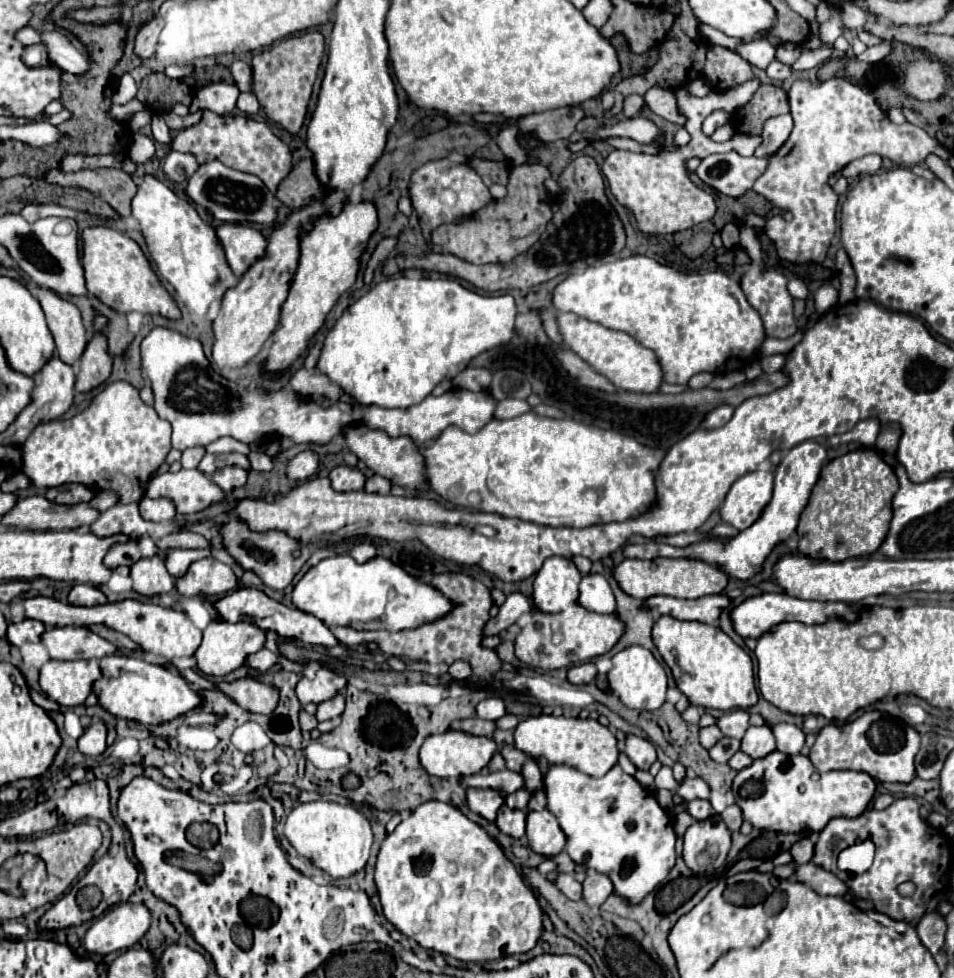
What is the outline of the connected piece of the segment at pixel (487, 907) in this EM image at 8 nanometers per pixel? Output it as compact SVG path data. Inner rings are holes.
M431 800L401 820L381 844L375 864L375 884L383 914L399 932L423 948L463 962L499 960L509 954L529 952L543 932L543 910L535 892L487 830L471 822L453 804Z

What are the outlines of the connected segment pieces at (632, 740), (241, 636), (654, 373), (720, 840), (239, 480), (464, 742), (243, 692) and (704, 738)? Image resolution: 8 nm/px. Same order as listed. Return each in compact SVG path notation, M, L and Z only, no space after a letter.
M629 734L627 736L627 744L625 744L625 754L629 756L629 760L635 764L635 768L639 770L649 770L651 764L657 760L657 752L655 752L655 746L645 740L645 738L639 738L635 734Z
M213 620L205 632L203 632L203 642L195 652L197 658L197 670L207 676L207 678L223 678L229 672L233 672L235 668L239 668L245 658L249 654L259 652L265 646L265 630L261 630L259 626L251 624L251 622L237 622L237 624L229 624L229 622L221 622L221 620Z
M557 314L557 326L563 336L563 344L573 350L581 360L585 360L595 372L603 374L611 384L629 392L657 392L663 382L663 372L655 360L655 354L641 346L635 338L625 332L609 330L597 322L585 320L577 314Z
M719 814L693 822L683 838L683 860L687 868L695 870L695 874L711 872L725 864L731 846L731 832Z
M227 466L223 470L219 469L213 474L213 480L223 488L225 492L246 484L248 472L238 466Z
M447 730L443 734L427 736L427 740L423 742L423 746L419 750L419 760L431 776L463 778L463 776L471 776L471 774L481 772L481 768L485 768L489 764L491 756L495 752L497 752L497 744L489 738L471 736L471 734L461 732L461 730Z
M251 676L233 682L215 682L215 688L235 700L241 708L255 714L273 714L279 704L279 690Z
M707 726L707 728L699 728L699 742L703 748L711 748L715 742L719 742L723 738L721 730L717 726Z

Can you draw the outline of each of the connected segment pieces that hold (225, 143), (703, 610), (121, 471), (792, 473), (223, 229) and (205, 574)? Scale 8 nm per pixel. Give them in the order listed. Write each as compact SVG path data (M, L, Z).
M203 110L201 122L179 130L179 134L171 142L171 150L193 154L197 164L219 160L229 168L255 174L271 192L277 190L279 182L291 170L291 150L287 148L287 144L283 144L265 122L255 122L253 118L243 114L219 116L211 110Z
M727 594L703 596L697 600L679 600L671 596L653 596L645 600L647 608L659 608L661 614L675 616L679 620L697 620L703 624L719 624L721 612L731 604Z
M113 382L107 384L103 392L99 392L91 406L79 412L69 420L51 420L39 424L21 446L23 450L23 474L37 486L37 488L55 488L65 482L79 482L89 488L99 488L99 482L107 482L121 494L121 504L139 502L145 496L149 478L159 466L165 462L171 450L171 424L161 420L157 412L143 404L139 398L139 390L127 382Z
M807 440L807 442L801 442L795 448L791 448L783 456L781 464L775 470L773 500L763 510L763 516L751 528L743 530L735 538L729 538L729 540L705 540L705 542L691 544L687 548L675 548L675 546L661 544L661 542L627 544L627 546L623 546L623 556L625 558L641 558L641 560L645 560L645 558L651 560L651 558L659 558L659 556L667 556L667 558L697 558L697 560L715 564L715 566L721 566L731 578L747 580L755 572L759 572L763 560L773 550L773 546L783 542L783 540L787 540L793 534L793 530L797 528L799 516L801 516L803 508L809 502L811 490L813 490L813 486L815 486L815 482L819 478L819 472L821 472L825 462L827 462L827 450L825 450L825 446L821 446L815 440Z
M221 224L215 228L215 234L235 276L241 276L259 256L265 254L267 240L255 228L241 224Z
M209 556L199 562L193 562L187 574L175 580L175 586L185 596L211 598L233 592L237 588L237 578L231 566Z

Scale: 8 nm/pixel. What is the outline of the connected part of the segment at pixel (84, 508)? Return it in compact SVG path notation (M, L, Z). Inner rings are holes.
M29 496L3 516L3 526L19 530L73 530L97 520L99 510L87 502L61 506L45 496Z

